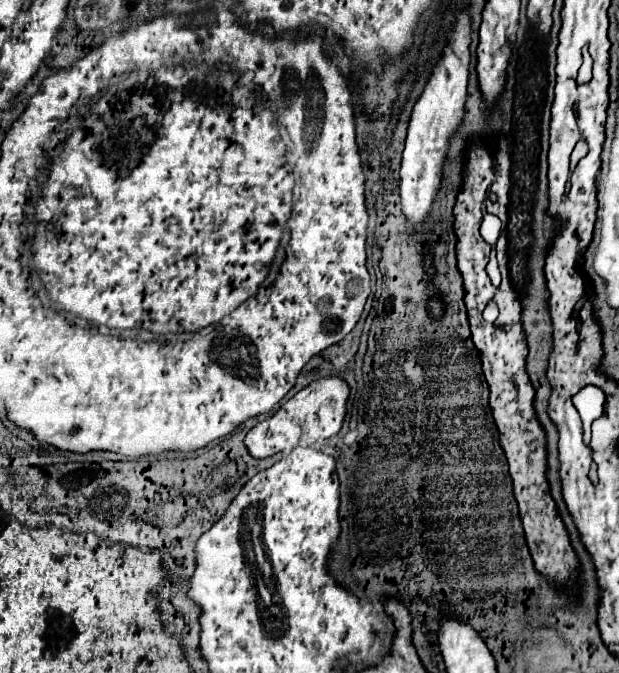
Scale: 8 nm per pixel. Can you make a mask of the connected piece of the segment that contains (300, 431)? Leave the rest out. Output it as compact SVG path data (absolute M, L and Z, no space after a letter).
M327 376L327 378L319 378L311 382L301 392L297 392L291 400L287 400L271 418L261 420L257 426L253 426L247 432L245 436L247 452L259 460L282 453L283 459L289 456L295 448L313 448L311 444L327 440L329 436L341 430L347 398L349 398L349 386L337 376Z

